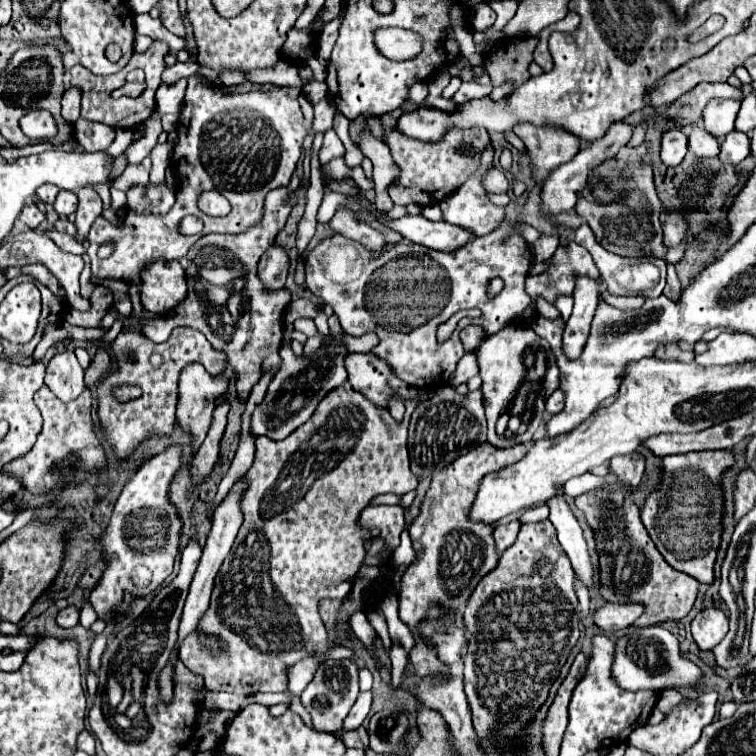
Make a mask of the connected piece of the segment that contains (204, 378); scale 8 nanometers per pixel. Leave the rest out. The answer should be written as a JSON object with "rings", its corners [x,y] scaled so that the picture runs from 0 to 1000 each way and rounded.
{"rings":[[[247,483],[245,485],[245,493],[239,493],[239,504],[237,504],[237,536],[234,536],[234,560],[237,560],[237,565],[245,573],[250,573],[255,599],[261,599],[261,594],[271,583],[274,570],[276,570],[276,562],[279,562],[279,546],[284,541],[284,528],[290,528],[300,517],[306,501],[308,501],[308,491],[303,491],[303,496],[292,496],[290,501],[279,501],[279,496],[271,493],[269,483]]]}

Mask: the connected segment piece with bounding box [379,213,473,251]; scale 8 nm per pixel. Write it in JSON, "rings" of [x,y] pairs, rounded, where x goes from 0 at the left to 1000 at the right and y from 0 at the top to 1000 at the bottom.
{"rings":[[[504,282],[501,292],[507,298],[512,298],[515,303],[525,306],[528,311],[533,311],[536,316],[562,324],[567,329],[578,329],[578,332],[607,329],[610,324],[615,324],[615,319],[620,319],[626,313],[623,308],[615,308],[615,303],[604,303],[602,298],[594,298],[594,295],[575,295],[557,284],[554,287],[536,284],[536,287],[520,292]]]}

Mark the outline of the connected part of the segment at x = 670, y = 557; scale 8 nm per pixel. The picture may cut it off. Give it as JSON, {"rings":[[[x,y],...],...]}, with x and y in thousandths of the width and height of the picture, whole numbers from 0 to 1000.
{"rings":[[[925,597],[885,602],[874,610],[874,639],[856,655],[848,687],[877,739],[925,771],[943,771],[943,750],[956,708],[954,628],[972,615],[970,597]]]}

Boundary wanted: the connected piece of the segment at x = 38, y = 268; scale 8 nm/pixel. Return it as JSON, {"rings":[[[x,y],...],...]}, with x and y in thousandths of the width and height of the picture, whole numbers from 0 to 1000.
{"rings":[[[44,348],[44,351],[9,354],[11,370],[25,364],[44,364],[52,374],[62,377],[62,380],[70,385],[70,390],[73,390],[75,396],[81,396],[81,398],[89,396],[89,388],[86,388],[86,382],[83,382],[83,377],[75,372],[75,366],[70,366],[70,361],[67,361],[60,351],[54,351],[54,348]]]}

